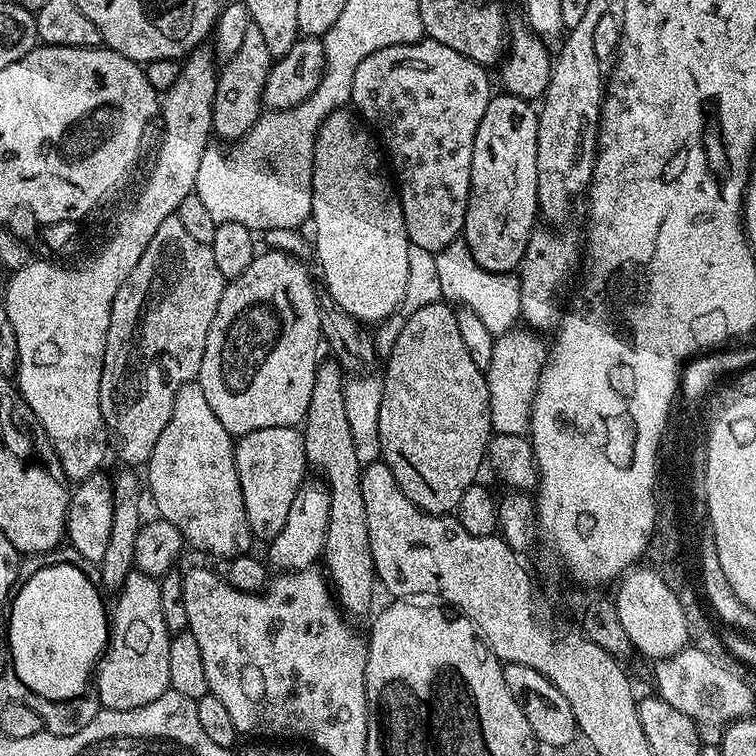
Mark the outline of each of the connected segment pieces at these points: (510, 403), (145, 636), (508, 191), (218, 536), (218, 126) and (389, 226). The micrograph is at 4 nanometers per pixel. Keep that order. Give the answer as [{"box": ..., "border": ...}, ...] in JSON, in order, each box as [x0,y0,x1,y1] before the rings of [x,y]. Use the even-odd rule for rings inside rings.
[{"box":[484,326,547,435],"border":[[[517,326],[496,337],[492,358],[484,370],[490,394],[490,418],[493,433],[523,435],[530,426],[533,396],[538,378],[547,360],[547,345],[533,329]]]},{"box":[94,570,172,710],"border":[[[133,570],[124,580],[124,587],[115,597],[116,609],[110,612],[110,635],[108,646],[104,649],[98,667],[94,672],[94,695],[100,700],[101,708],[110,710],[134,710],[134,706],[146,706],[154,698],[170,691],[170,642],[172,636],[162,619],[160,601],[160,581],[157,577],[147,576]]]},{"box":[462,94,538,272],"border":[[[507,94],[493,95],[492,100],[486,106],[486,114],[482,114],[482,122],[478,122],[478,134],[474,134],[474,154],[470,166],[470,194],[468,195],[468,209],[464,219],[464,230],[462,239],[468,243],[470,254],[474,254],[474,262],[482,266],[487,272],[512,272],[519,269],[520,259],[523,258],[523,251],[526,250],[527,240],[530,238],[533,229],[538,222],[538,112],[533,101],[523,100],[517,96]]]},{"box":[146,382,254,558],"border":[[[199,382],[183,384],[178,390],[172,417],[158,437],[146,471],[146,488],[152,491],[159,519],[178,526],[191,547],[219,558],[242,556],[251,549],[254,537],[242,502],[234,437],[214,418]]]},{"box":[212,28,274,141],"border":[[[248,28],[242,46],[234,58],[222,64],[216,77],[216,93],[212,103],[212,131],[221,141],[239,140],[261,116],[266,78],[273,63],[274,57],[266,50],[266,42],[263,41],[261,32],[257,28]]]},{"box":[310,111,410,326],"border":[[[351,111],[331,112],[316,135],[312,167],[310,224],[316,227],[316,260],[328,287],[326,295],[340,312],[352,315],[364,326],[376,326],[392,318],[396,307],[399,309],[404,303],[406,278],[410,276],[410,245],[400,197],[386,168],[384,173],[380,165],[381,149],[378,144],[376,149],[375,143],[373,133]]]}]

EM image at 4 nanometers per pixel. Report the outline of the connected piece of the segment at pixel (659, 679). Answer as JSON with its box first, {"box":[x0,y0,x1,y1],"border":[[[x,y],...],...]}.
{"box":[655,646,750,726],"border":[[[686,646],[678,654],[655,665],[655,695],[661,696],[663,700],[670,702],[670,706],[682,710],[682,714],[686,714],[697,723],[727,726],[732,721],[749,715],[748,696],[750,696],[743,675],[735,676],[728,666],[725,661],[710,658],[710,654],[702,654],[702,650]]]}

